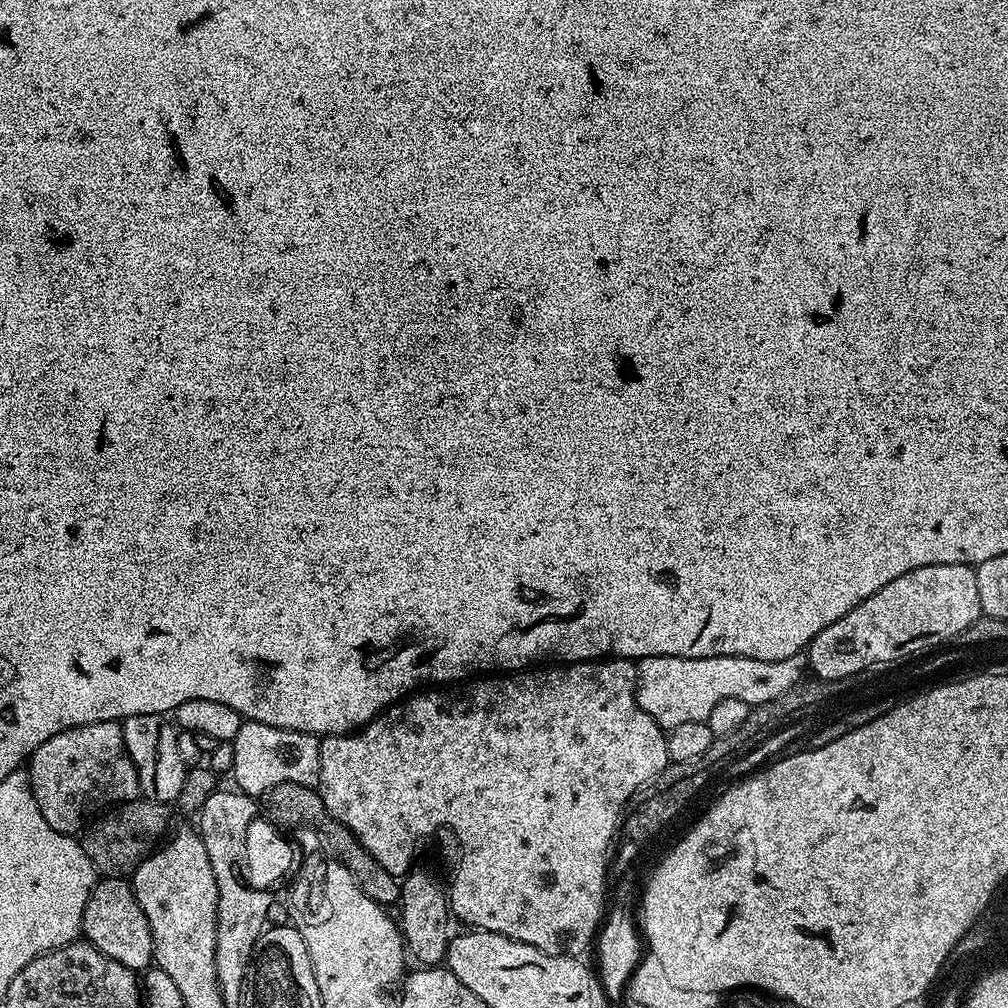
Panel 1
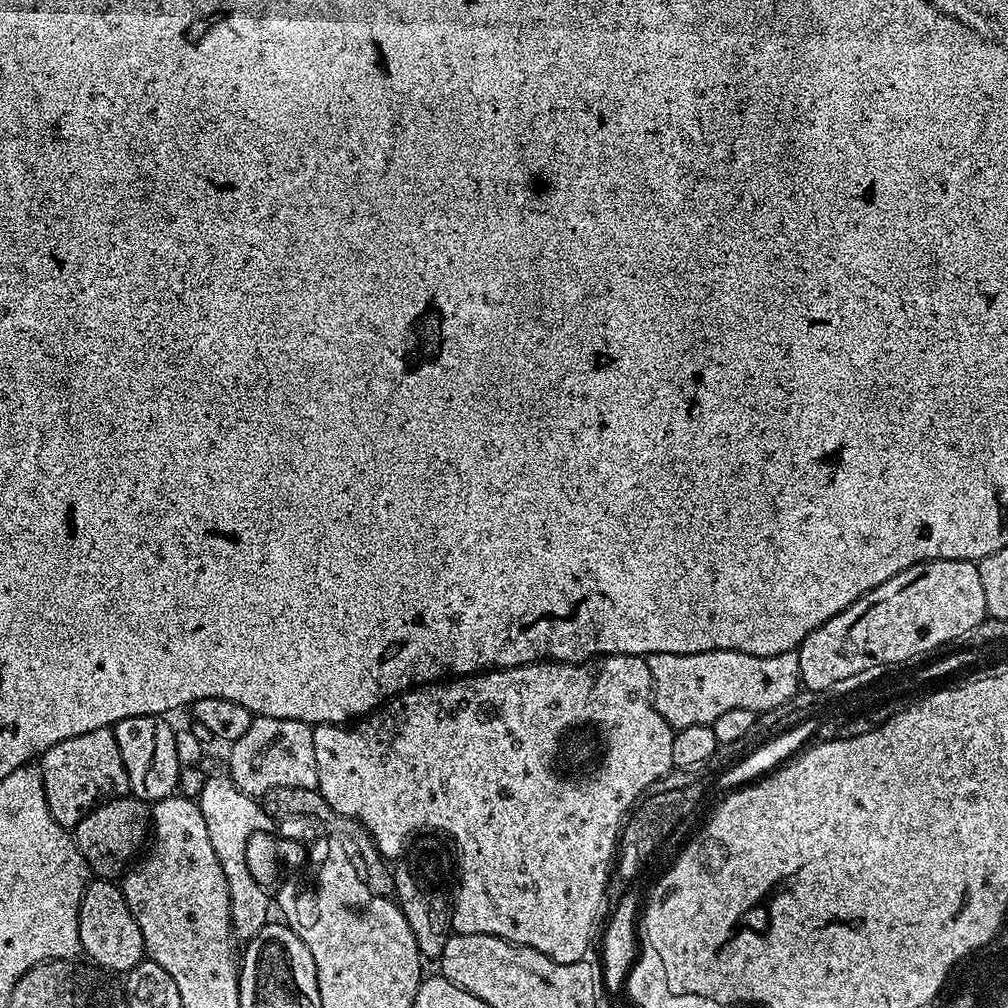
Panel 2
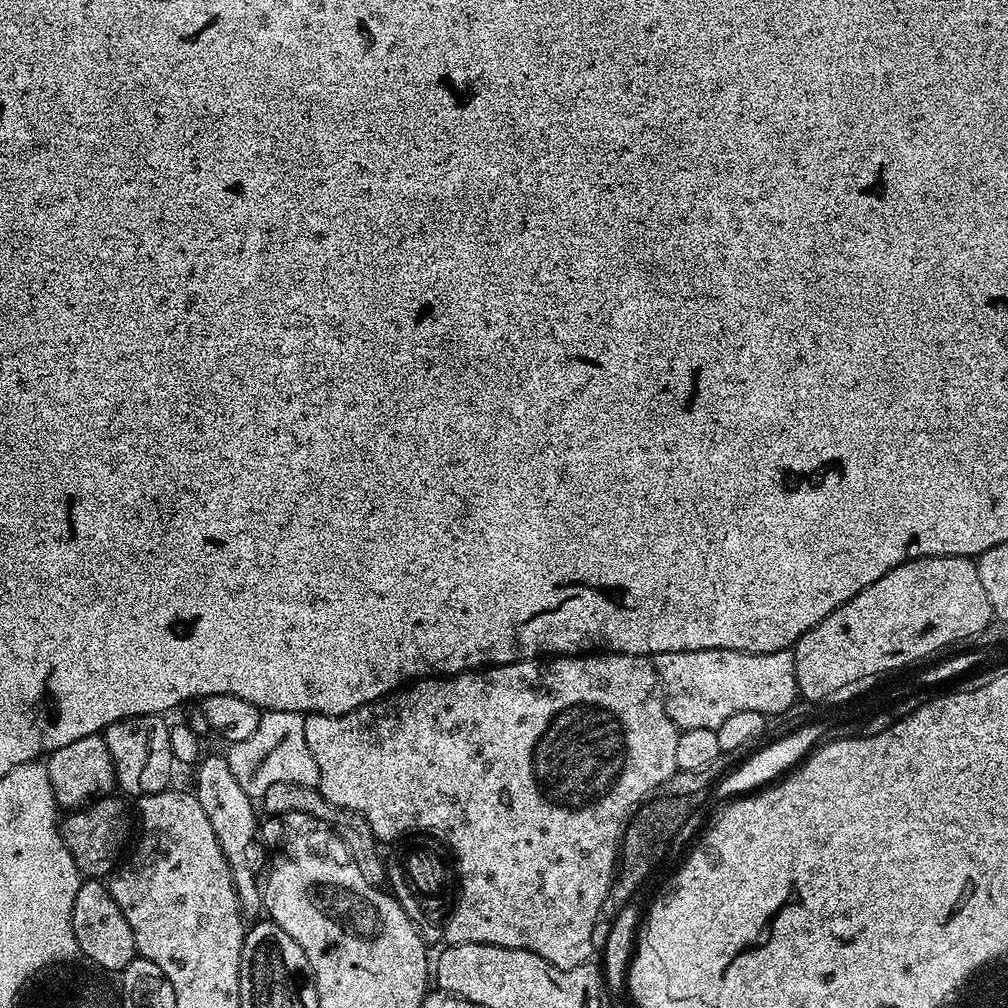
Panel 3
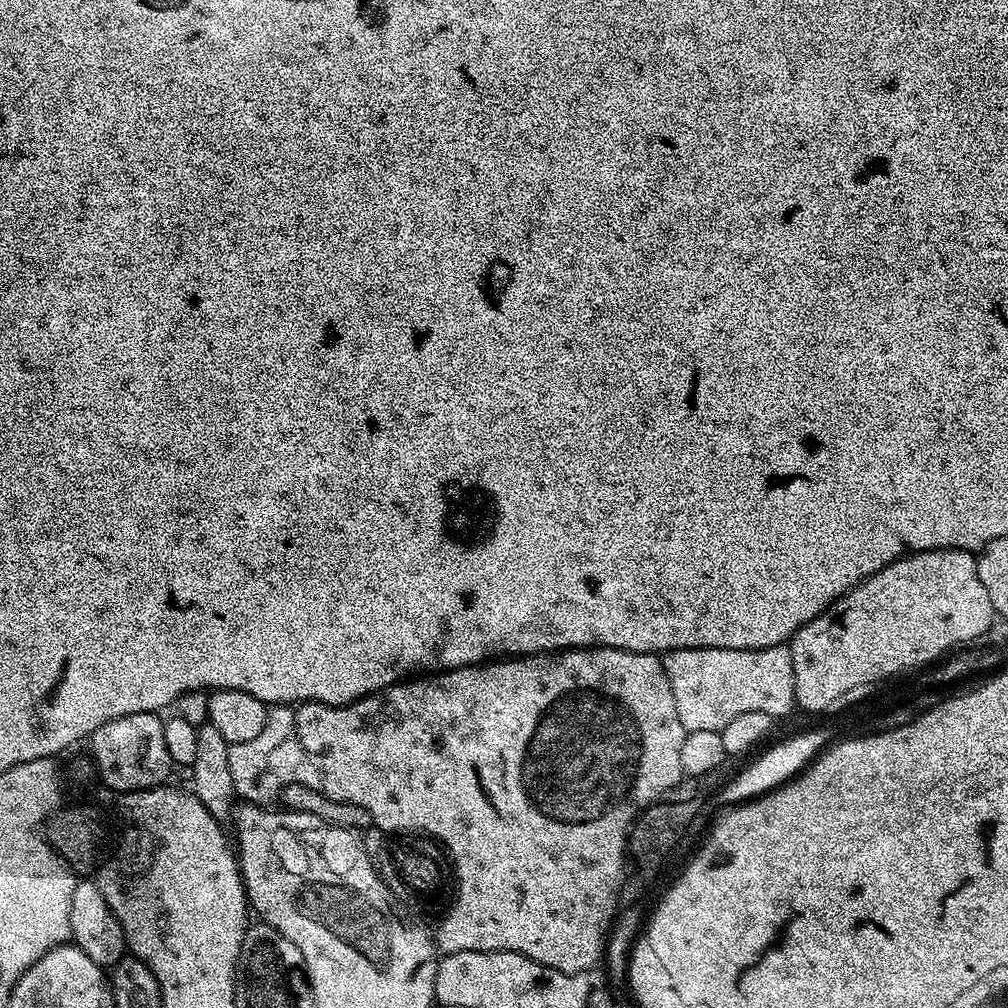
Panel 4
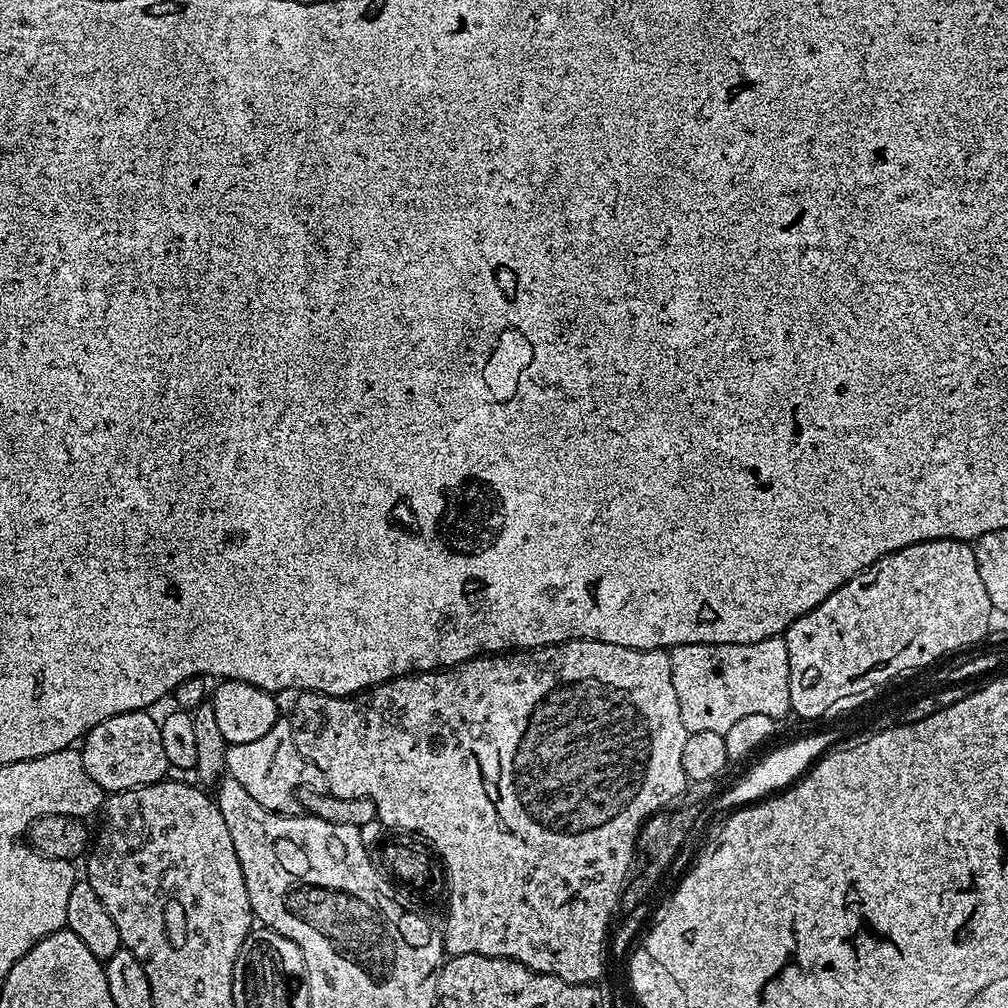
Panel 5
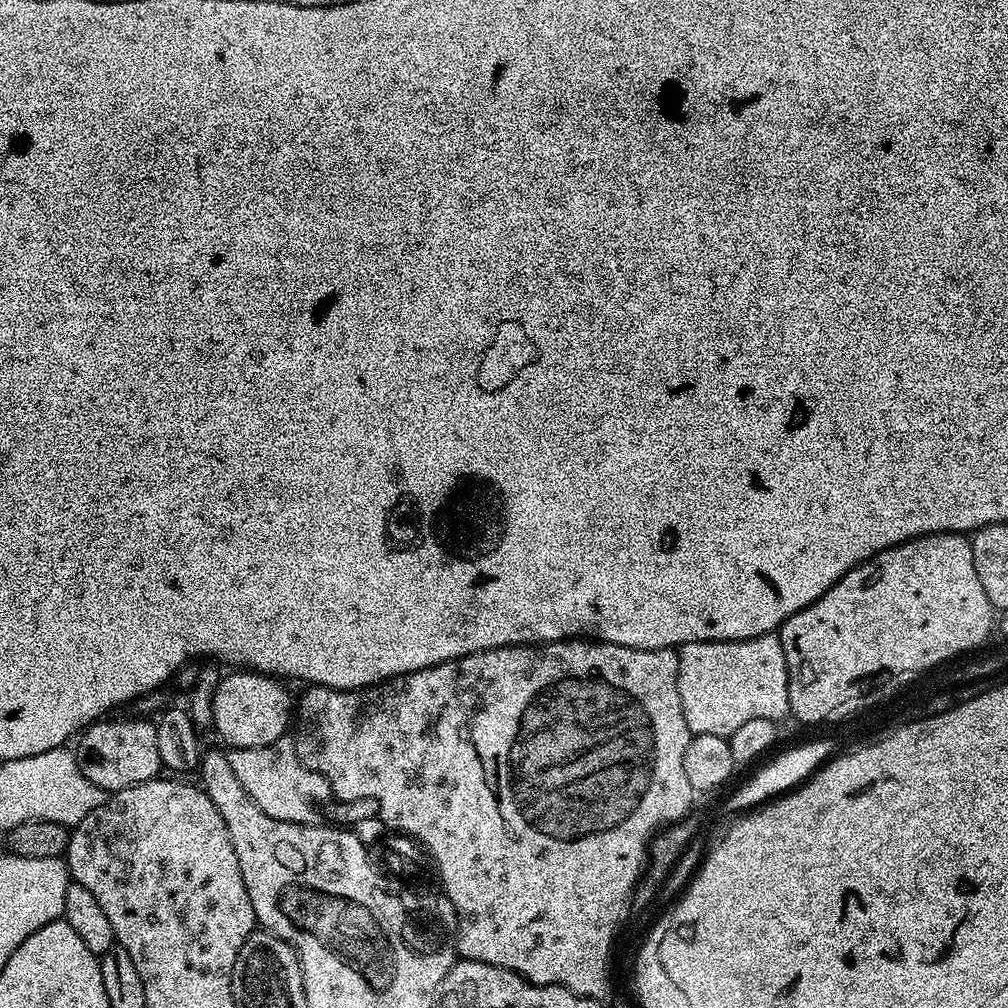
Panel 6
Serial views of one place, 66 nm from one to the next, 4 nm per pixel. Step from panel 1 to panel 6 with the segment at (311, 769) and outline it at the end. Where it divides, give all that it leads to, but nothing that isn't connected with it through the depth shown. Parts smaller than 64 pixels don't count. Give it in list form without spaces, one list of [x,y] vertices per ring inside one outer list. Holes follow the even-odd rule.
[[[275,740],[270,746],[257,748],[232,748],[227,758],[246,794],[250,794],[254,803],[270,818],[295,824],[315,824],[321,819],[316,804],[331,801],[332,788],[322,774],[305,766],[297,745],[295,748],[290,740]]]

